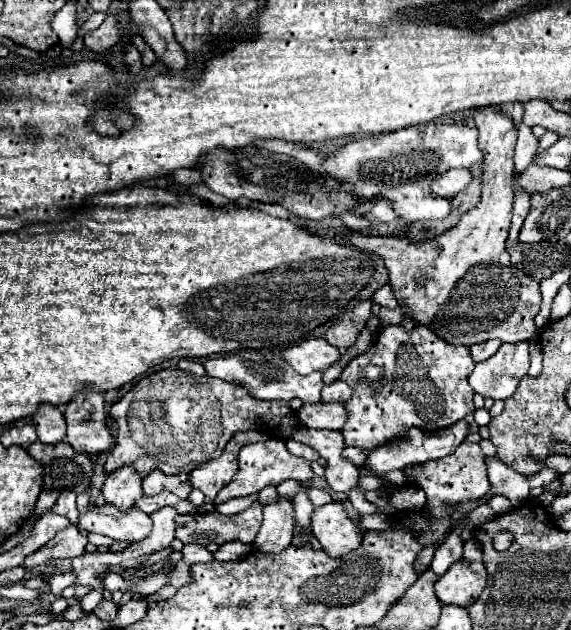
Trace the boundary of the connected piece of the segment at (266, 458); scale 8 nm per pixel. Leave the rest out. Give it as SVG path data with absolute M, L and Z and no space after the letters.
M269 438L265 442L247 444L247 446L241 448L241 454L239 454L239 472L237 472L237 476L217 494L215 506L221 504L221 502L227 502L229 498L257 494L265 486L277 486L277 484L281 484L285 480L297 480L301 484L309 484L313 480L313 470L309 466L309 462L301 460L301 458L293 458L287 452L285 442L277 440L277 438Z

